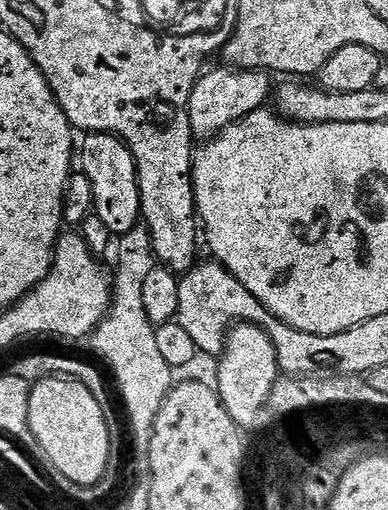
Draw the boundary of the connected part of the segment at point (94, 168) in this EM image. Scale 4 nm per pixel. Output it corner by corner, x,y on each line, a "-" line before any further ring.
84,133
77,162
83,165
81,172
91,181
93,213
101,218
112,236
122,236
136,229
141,220
141,192
131,149
116,134

